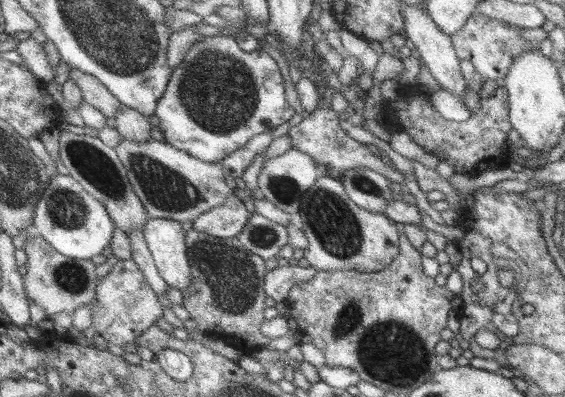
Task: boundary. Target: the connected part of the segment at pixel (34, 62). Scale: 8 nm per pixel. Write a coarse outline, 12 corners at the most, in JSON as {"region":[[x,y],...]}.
{"region":[[36,39],[16,49],[39,80],[55,81],[58,69]]}

